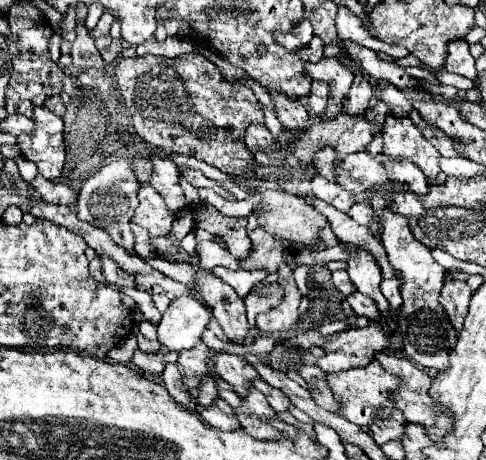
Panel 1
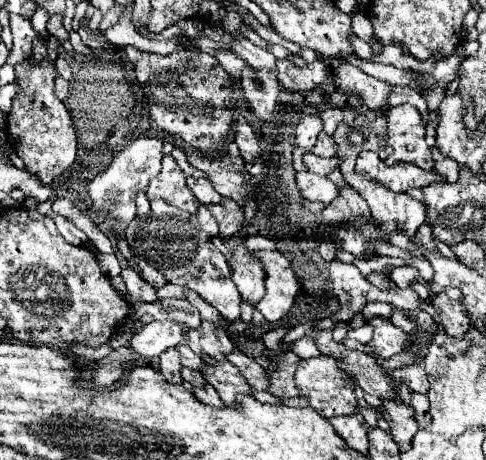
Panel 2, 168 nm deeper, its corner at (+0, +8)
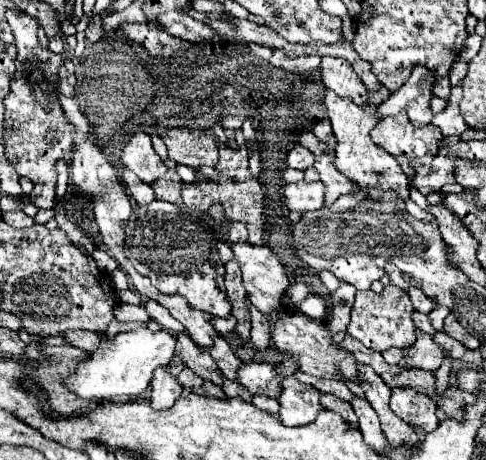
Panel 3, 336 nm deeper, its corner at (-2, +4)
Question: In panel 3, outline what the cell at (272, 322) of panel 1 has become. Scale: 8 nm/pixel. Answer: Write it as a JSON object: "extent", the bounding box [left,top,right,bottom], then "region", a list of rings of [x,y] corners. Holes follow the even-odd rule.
{"extent":[233,242,289,316],"region":[[[237,242],[233,244],[233,254],[241,266],[249,302],[267,316],[277,314],[281,298],[289,286],[289,276],[283,264],[267,246]]]}

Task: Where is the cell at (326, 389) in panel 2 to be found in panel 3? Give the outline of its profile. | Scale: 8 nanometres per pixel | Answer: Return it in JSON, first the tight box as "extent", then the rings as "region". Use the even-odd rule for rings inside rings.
{"extent":[279,376,321,426],"region":[[[295,376],[283,380],[283,392],[279,396],[279,418],[285,426],[303,426],[317,418],[321,406],[321,392],[305,382],[299,382]]]}

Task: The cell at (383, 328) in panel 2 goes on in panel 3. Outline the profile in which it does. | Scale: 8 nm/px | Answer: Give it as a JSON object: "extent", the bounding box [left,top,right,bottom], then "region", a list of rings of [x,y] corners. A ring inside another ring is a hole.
{"extent":[403,330,443,370],"region":[[[417,330],[415,344],[403,348],[403,362],[409,366],[425,368],[425,370],[437,370],[443,360],[443,350],[437,346],[429,334]]]}

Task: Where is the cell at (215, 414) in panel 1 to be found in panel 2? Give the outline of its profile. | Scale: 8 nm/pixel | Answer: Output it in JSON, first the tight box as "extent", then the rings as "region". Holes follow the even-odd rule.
{"extent":[193,384,225,408],"region":[[[209,384],[201,386],[201,388],[193,388],[193,394],[197,396],[197,400],[201,400],[203,404],[209,404],[209,406],[215,406],[215,408],[223,408],[225,404],[221,402],[219,394],[215,392],[215,388],[211,388]]]}

